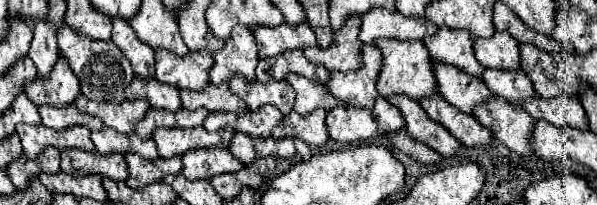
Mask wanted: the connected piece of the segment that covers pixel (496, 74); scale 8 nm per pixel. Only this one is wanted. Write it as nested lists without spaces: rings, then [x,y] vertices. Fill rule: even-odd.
[[[488,67],[482,73],[482,81],[494,95],[504,97],[512,105],[520,105],[524,99],[536,95],[536,91],[532,89],[532,81],[526,77],[526,73],[522,69],[506,71],[506,69]]]

